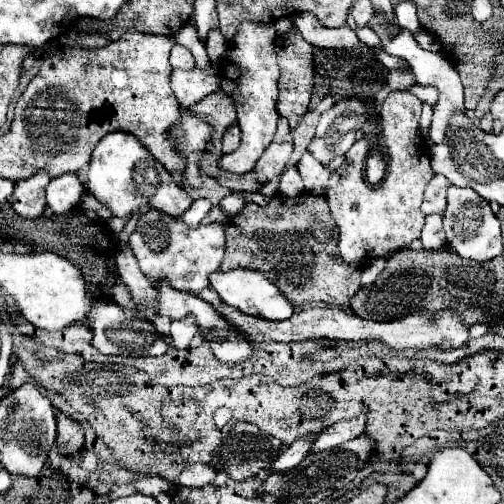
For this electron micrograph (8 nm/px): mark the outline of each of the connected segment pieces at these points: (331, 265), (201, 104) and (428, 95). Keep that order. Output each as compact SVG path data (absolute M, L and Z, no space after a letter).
M274 195L268 205L258 203L246 203L242 213L238 213L226 229L226 255L220 265L222 271L234 271L234 269L252 269L268 277L278 289L290 299L292 305L302 305L306 301L312 303L328 303L336 307L350 307L350 299L360 289L360 267L358 265L346 265L338 257L338 229L334 225L334 219L330 217L330 209L326 205L326 197L318 195L300 195L300 197L284 197Z
M222 89L210 93L208 97L204 97L202 101L198 101L190 109L194 113L198 113L200 117L210 117L210 121L214 121L214 129L218 129L218 139L222 137L222 133L226 131L228 125L236 123L234 101Z
M414 85L410 89L410 93L414 93L420 101L426 101L430 105L434 105L436 103L436 97L438 97L438 91L434 87L422 87L422 85Z

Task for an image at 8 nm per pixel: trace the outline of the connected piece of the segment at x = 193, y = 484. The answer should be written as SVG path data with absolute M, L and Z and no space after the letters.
M192 463L182 471L182 475L178 477L178 483L184 485L184 487L190 487L190 489L200 489L200 487L212 483L214 477L216 477L216 473L214 473L214 469L210 465Z

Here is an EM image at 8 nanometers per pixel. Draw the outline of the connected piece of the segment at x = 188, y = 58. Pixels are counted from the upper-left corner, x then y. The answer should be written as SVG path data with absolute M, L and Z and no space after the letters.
M186 47L172 49L172 67L174 69L194 69L194 55Z

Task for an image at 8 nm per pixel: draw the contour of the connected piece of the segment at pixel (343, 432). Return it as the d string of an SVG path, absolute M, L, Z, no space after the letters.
M360 415L356 419L350 419L350 421L342 421L342 423L334 423L330 425L328 429L324 429L320 435L316 435L314 443L312 443L312 453L318 453L318 451L328 451L328 449L334 449L350 439L356 439L364 433L364 427L366 427L366 417Z

